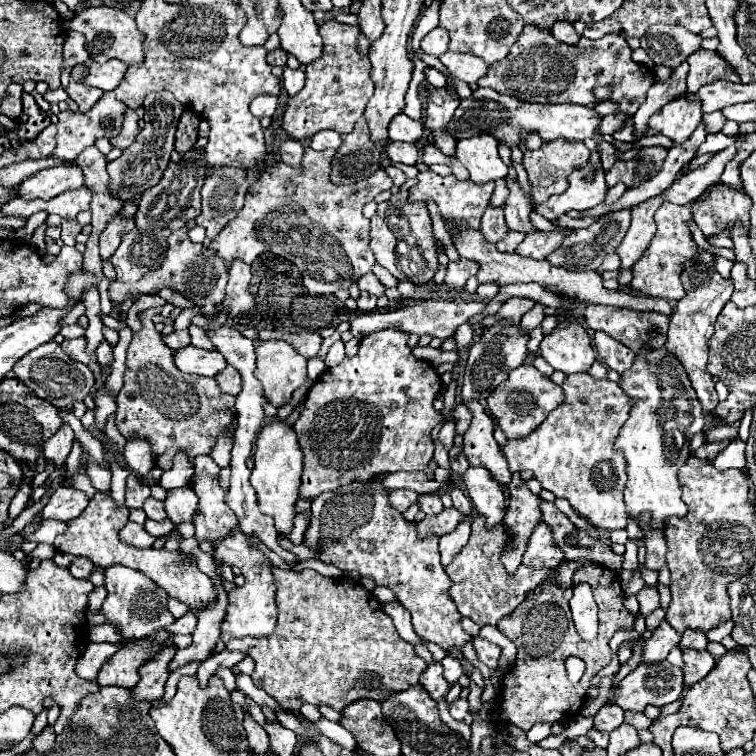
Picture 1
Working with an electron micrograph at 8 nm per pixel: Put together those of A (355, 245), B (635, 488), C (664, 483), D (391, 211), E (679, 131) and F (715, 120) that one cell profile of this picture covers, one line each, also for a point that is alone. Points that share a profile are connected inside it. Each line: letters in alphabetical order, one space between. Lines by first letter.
A
B C
D
E
F

